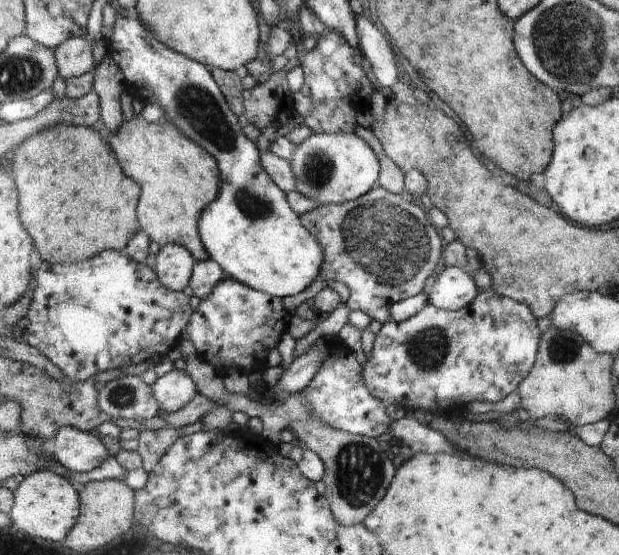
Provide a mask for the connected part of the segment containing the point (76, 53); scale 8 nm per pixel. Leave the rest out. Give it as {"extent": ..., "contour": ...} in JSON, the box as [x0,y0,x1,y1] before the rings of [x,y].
{"extent":[55,36,96,79],"contour":[[[84,36],[62,42],[55,49],[55,62],[59,75],[64,79],[77,78],[79,75],[92,72],[96,67],[92,57],[92,45]]]}

